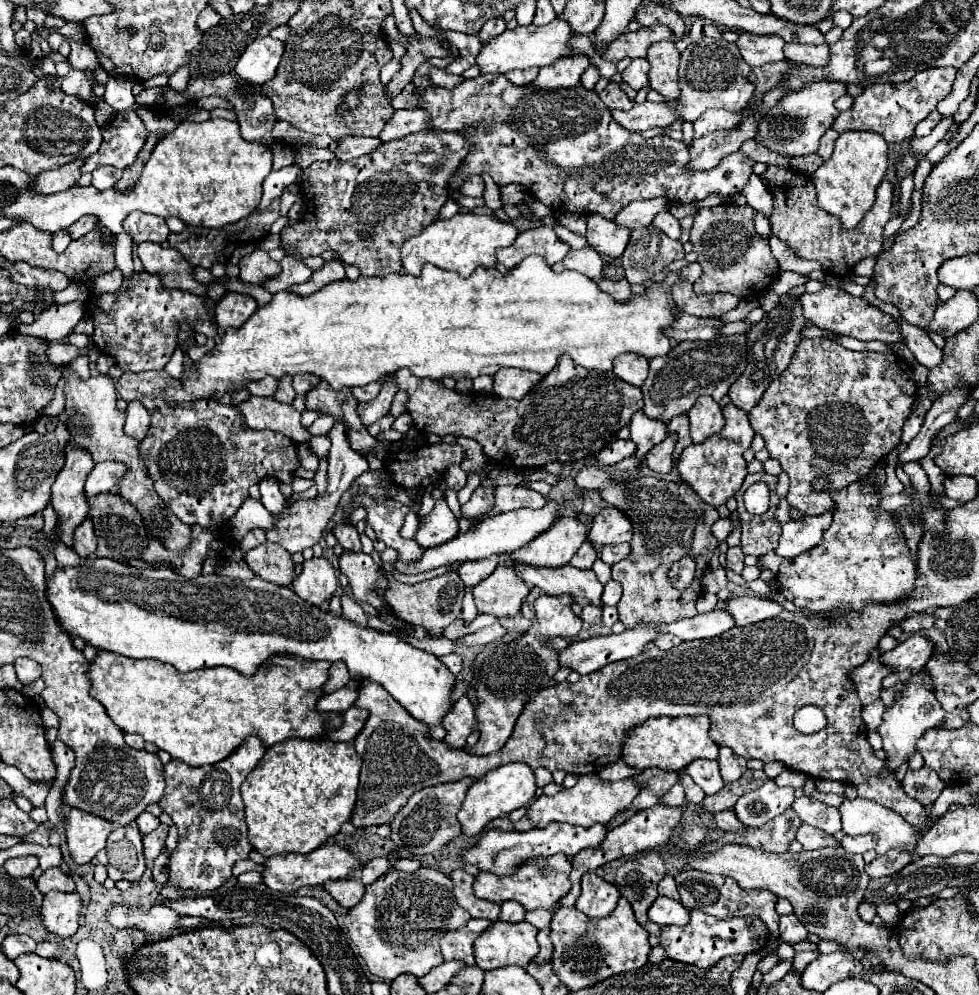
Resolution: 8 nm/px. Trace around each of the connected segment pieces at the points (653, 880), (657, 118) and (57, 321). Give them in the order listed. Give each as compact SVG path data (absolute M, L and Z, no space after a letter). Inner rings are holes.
M641 854L641 862L639 860L625 862L615 876L617 890L631 902L637 922L649 932L651 946L659 944L659 926L649 922L647 910L657 898L657 884L663 876L665 866L657 854Z
M643 102L643 104L633 104L631 110L613 110L613 118L619 126L631 130L631 132L643 132L649 128L657 126L671 126L675 120L679 120L673 104L653 104L653 102Z
M69 302L69 304L55 304L55 308L47 308L41 312L33 324L19 326L21 334L37 336L47 342L65 340L69 332L73 332L75 324L83 318L85 308L83 302Z

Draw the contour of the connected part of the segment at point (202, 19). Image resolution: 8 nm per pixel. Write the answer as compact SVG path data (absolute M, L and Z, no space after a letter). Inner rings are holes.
M207 6L207 8L199 14L199 18L197 18L197 26L199 26L201 32L207 32L209 28L217 26L219 20L221 20L221 16L219 16L211 6Z

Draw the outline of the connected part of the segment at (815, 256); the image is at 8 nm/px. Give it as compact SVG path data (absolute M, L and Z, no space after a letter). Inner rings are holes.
M769 166L763 172L761 180L773 196L773 214L769 218L771 230L779 240L789 244L797 252L797 256L819 262L823 266L823 270L829 272L831 276L845 276L853 270L853 266L859 260L863 260L867 256L877 256L881 252L883 226L891 218L891 208L893 208L893 184L891 182L883 180L879 184L875 206L863 216L863 222L859 222L853 230L845 230L843 226L839 226L839 218L831 218L831 214L827 214L825 210L821 210L817 206L815 190L811 186L813 184L811 176L803 174L803 178L801 178L791 168ZM779 178L785 178L785 182L783 182L785 200L781 202L781 206L779 206Z

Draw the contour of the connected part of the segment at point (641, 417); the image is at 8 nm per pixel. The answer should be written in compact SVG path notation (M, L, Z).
M643 410L633 414L629 430L631 430L631 440L637 444L637 452L635 452L637 456L645 456L653 446L663 442L667 436L665 424L655 418L647 418Z

